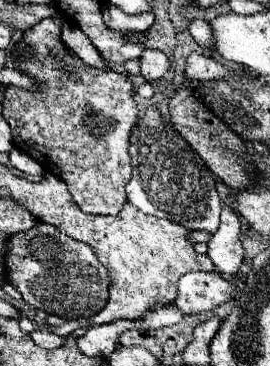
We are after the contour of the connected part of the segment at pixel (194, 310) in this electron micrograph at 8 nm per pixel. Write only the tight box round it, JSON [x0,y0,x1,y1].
[174,272,238,314]

